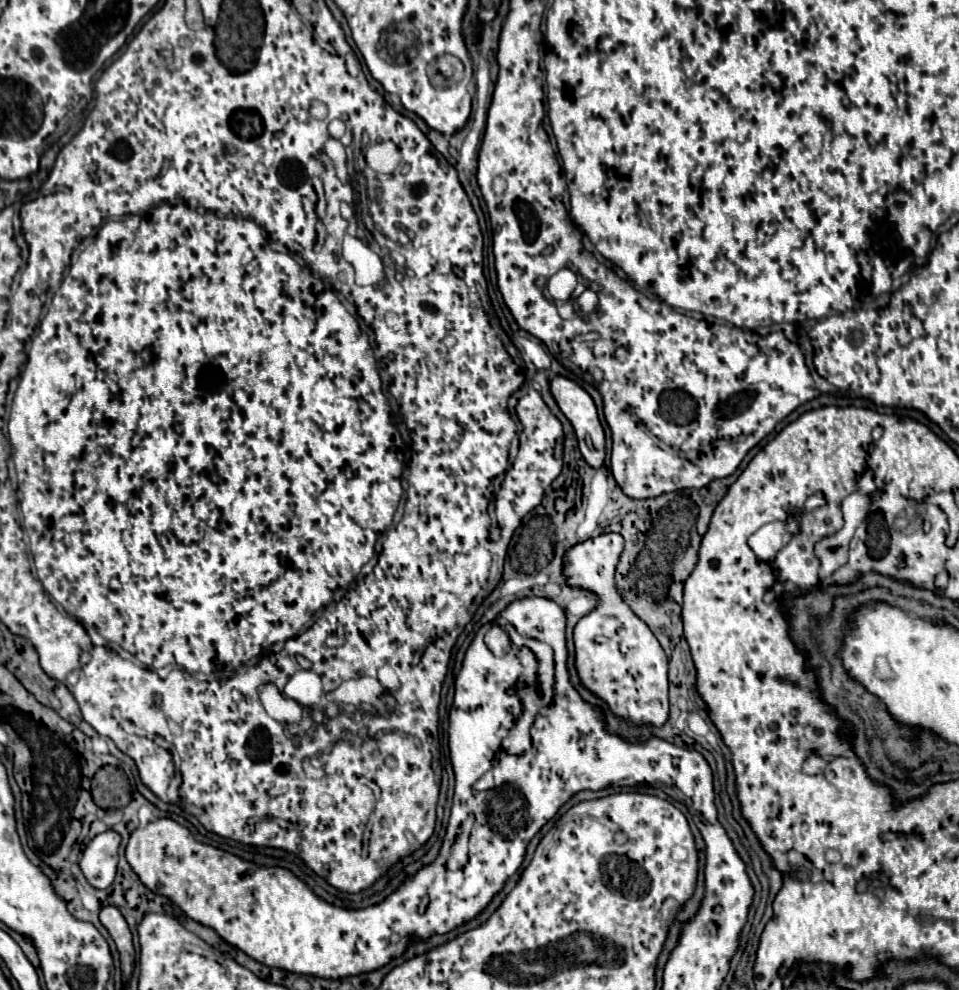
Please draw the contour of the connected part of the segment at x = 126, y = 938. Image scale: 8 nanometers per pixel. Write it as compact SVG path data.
M110 905L100 911L100 923L108 929L110 937L116 943L116 949L120 953L122 971L132 971L134 969L134 947L132 947L132 933L128 929L126 919L116 907Z

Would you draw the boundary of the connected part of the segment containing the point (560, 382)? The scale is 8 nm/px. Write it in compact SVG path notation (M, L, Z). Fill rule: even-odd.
M556 375L550 381L550 391L552 391L560 411L572 423L584 459L594 469L600 469L604 463L604 455L606 455L604 429L598 419L598 411L596 411L592 397L578 383L574 383L572 379L562 377L562 375ZM586 437L592 439L592 445L594 445L592 449L586 445Z

